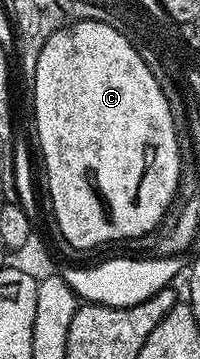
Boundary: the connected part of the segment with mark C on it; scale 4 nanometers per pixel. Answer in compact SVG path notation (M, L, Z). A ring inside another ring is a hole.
M75 20L69 27L55 31L52 39L44 43L40 51L40 59L36 59L36 71L32 74L34 81L34 125L38 128L38 145L40 161L48 175L48 187L52 195L52 207L56 215L56 223L63 232L64 239L72 246L83 251L94 249L97 245L106 245L109 241L122 241L145 237L155 231L167 213L175 204L182 181L182 150L178 147L178 132L174 126L174 116L170 110L168 99L164 99L164 91L157 85L152 71L145 66L144 59L137 54L136 47L118 30L104 22L94 20Z

